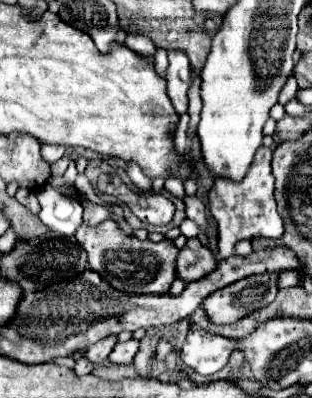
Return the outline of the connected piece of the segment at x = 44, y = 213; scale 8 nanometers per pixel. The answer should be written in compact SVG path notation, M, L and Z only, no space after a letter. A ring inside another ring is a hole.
M47 185L43 191L37 193L37 199L41 203L39 219L55 233L61 235L75 235L75 231L83 223L83 207L79 201L69 199L55 191L51 185Z

